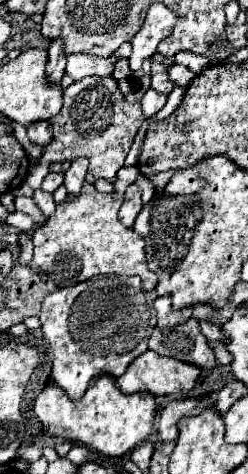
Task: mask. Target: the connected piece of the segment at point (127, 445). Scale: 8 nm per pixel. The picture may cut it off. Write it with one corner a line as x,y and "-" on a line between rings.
100,375
78,401
72,401
58,385
44,387
38,403
34,403
34,413
52,435
84,443
88,449
106,457
122,457
148,439
156,415
156,397
148,391
124,395
112,375

